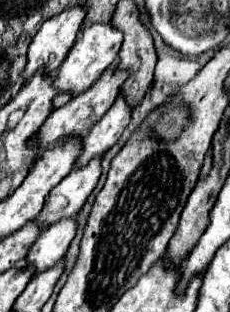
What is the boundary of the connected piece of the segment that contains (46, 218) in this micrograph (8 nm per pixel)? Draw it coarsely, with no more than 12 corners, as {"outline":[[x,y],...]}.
{"outline":[[101,157],[75,167],[45,199],[47,227],[75,217],[101,177]]}

